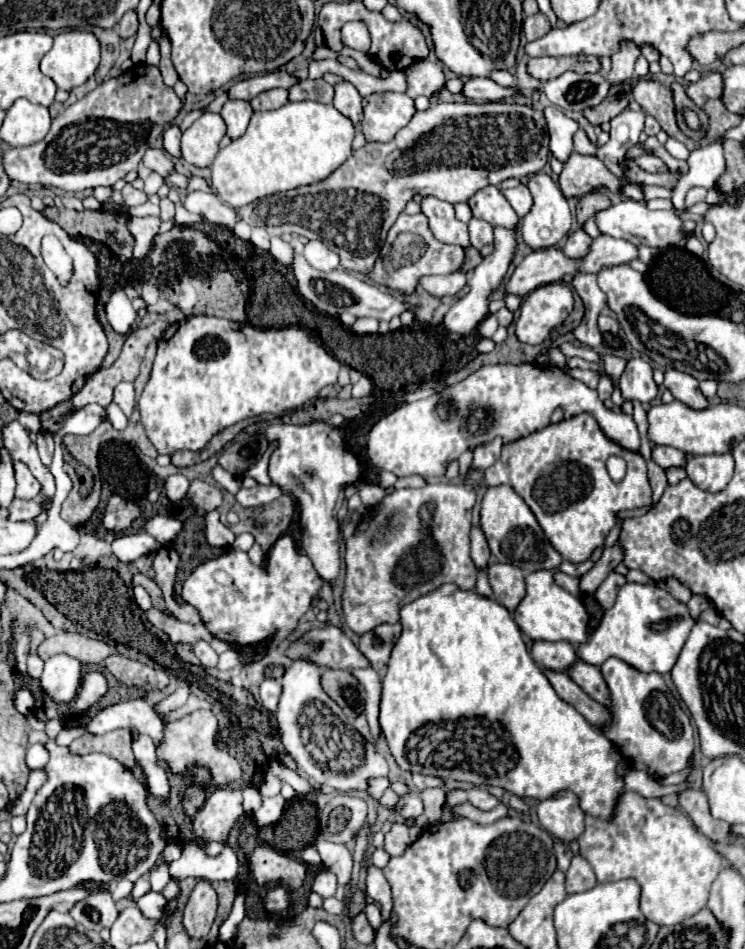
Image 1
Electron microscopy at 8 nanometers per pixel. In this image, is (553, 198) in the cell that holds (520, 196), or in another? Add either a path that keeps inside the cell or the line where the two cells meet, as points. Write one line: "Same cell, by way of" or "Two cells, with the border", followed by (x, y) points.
Two cells, with the border (521, 219), (524, 219), (524, 216), (526, 216), (526, 214), (530, 212), (533, 206), (533, 196), (525, 181)

